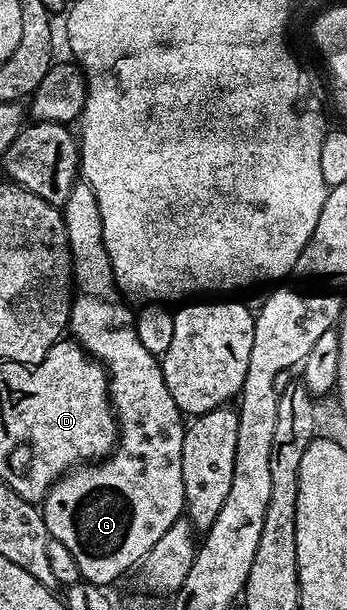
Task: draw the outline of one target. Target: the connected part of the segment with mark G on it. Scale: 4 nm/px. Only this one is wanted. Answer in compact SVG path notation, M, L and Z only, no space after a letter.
M80 179L75 182L73 191L69 191L69 199L61 207L63 218L65 219L65 231L69 235L69 247L71 248L71 276L73 278L73 296L71 299L71 319L69 322L69 333L74 340L82 345L86 353L91 354L104 369L107 370L107 379L109 382L109 392L111 395L111 407L115 411L117 422L117 444L110 454L94 463L83 463L78 467L66 472L58 481L52 485L51 490L41 502L42 515L45 521L45 527L50 533L50 540L59 541L73 554L73 560L77 562L77 571L80 578L94 585L111 587L111 584L118 579L122 573L127 573L136 568L143 556L146 555L173 527L173 523L180 520L184 512L183 503L183 484L181 483L181 447L183 446L183 430L185 428L184 414L180 413L177 403L173 403L173 395L169 395L169 387L165 387L165 375L160 358L145 349L144 344L137 337L137 327L135 326L135 316L132 306L128 304L122 293L119 291L119 285L115 282L113 275L113 263L109 263L109 251L105 251L105 239L101 235L101 211L97 211L97 195L87 186L87 182Z

